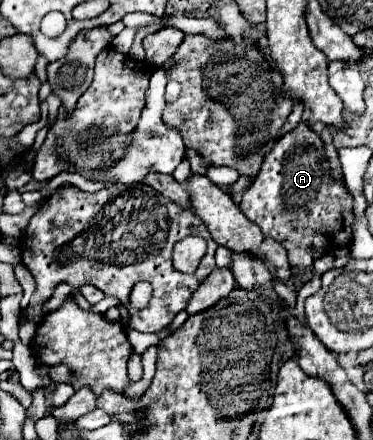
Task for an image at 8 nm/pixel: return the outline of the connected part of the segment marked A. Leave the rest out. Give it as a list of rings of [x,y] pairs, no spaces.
[[[304,121],[276,141],[260,173],[244,191],[240,209],[246,219],[260,227],[264,237],[278,241],[288,251],[294,273],[314,269],[312,251],[334,251],[338,245],[348,245],[354,235],[354,197],[344,181],[332,177],[324,141]]]

